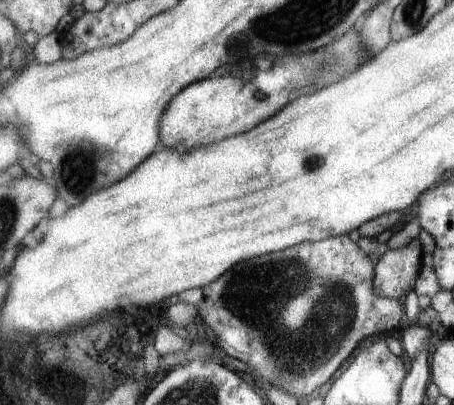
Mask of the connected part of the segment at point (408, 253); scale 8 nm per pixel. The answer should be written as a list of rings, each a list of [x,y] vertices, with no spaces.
[[[413,239],[403,249],[391,249],[377,263],[374,291],[378,297],[406,297],[415,291],[418,277],[424,269],[424,243],[422,239]]]

